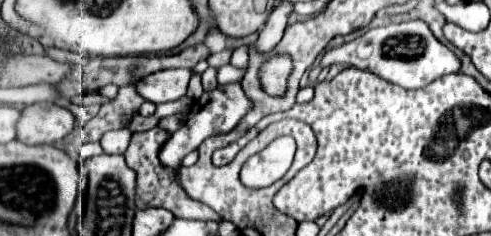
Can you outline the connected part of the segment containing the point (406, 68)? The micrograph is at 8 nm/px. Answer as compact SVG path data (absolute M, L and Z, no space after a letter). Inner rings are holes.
M421 20L401 22L401 24L389 24L381 28L367 30L363 36L355 38L353 42L343 44L341 48L335 48L323 56L323 62L329 64L345 64L355 66L359 70L369 70L375 76L393 82L397 86L403 86L407 90L417 90L427 86L439 76L455 74L459 72L459 58L443 46Z

